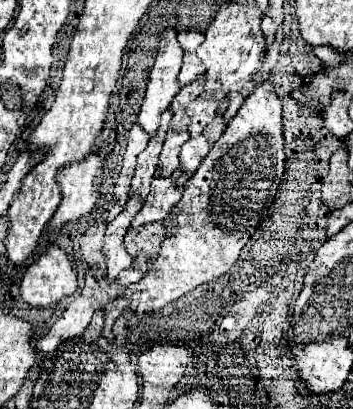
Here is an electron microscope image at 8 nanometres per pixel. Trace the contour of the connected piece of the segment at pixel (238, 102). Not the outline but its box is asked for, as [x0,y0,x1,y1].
[224,91,245,120]

